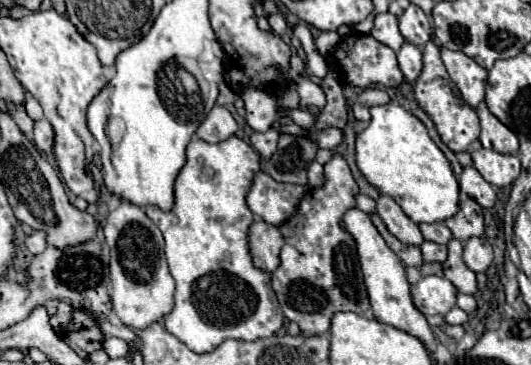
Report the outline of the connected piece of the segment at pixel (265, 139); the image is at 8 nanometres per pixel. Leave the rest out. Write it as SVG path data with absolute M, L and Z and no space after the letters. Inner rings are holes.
M273 127L263 133L261 131L251 133L251 145L263 159L269 159L273 155L273 151L277 149L277 139L279 139L279 131Z

